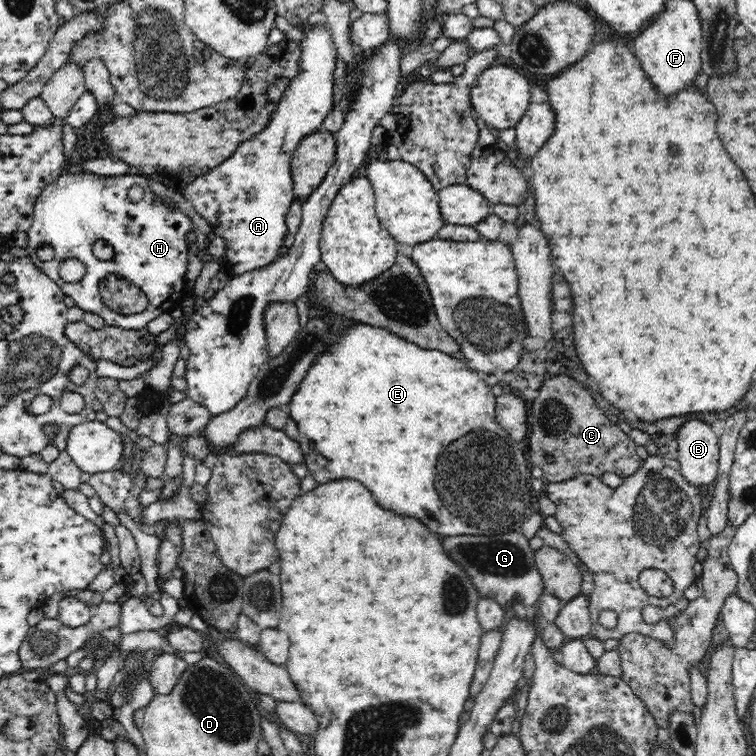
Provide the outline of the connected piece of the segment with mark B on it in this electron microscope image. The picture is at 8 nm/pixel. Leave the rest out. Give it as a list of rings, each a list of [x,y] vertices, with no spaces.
[[[690,418],[676,431],[676,440],[684,478],[697,487],[710,484],[719,468],[719,437],[710,423]]]

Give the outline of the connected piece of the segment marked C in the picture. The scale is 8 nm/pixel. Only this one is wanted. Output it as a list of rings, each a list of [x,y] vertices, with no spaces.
[[[566,374],[550,375],[544,379],[538,397],[528,407],[528,426],[532,431],[528,436],[526,453],[530,465],[543,470],[546,483],[562,482],[582,474],[601,479],[608,472],[626,478],[640,468],[643,460],[636,451],[634,440],[602,412],[594,400],[592,389],[582,382]]]

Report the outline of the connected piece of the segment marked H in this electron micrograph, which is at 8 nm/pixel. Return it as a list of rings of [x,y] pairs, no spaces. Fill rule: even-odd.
[[[78,170],[75,172],[63,171],[55,181],[47,184],[36,199],[33,208],[32,225],[25,231],[27,236],[27,246],[25,250],[31,262],[52,279],[65,296],[70,296],[75,300],[75,306],[84,312],[98,314],[105,320],[105,326],[112,328],[122,328],[124,330],[140,330],[146,327],[148,322],[158,318],[160,314],[177,315],[181,302],[185,298],[188,286],[185,280],[186,270],[188,270],[188,234],[194,231],[192,220],[177,207],[160,201],[160,196],[152,191],[152,186],[145,175],[135,171],[120,175],[104,175],[88,170]],[[132,184],[143,187],[145,195],[137,204],[133,204],[126,192]],[[96,240],[103,240],[112,246],[113,256],[108,260],[100,260],[92,251]],[[47,242],[55,250],[55,257],[51,261],[40,261],[36,255],[36,247]],[[76,259],[85,266],[84,276],[78,282],[66,282],[60,276],[60,264],[66,260]],[[118,275],[133,282],[147,296],[148,308],[138,314],[123,315],[114,312],[102,300],[100,295],[100,280],[106,276]]]

